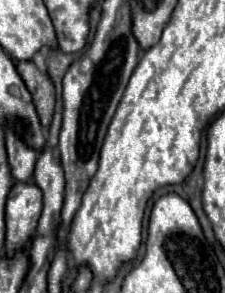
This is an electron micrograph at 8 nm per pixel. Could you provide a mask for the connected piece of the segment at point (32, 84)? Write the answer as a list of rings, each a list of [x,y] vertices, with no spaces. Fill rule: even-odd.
[[[32,60],[16,62],[16,70],[18,70],[20,78],[24,80],[28,92],[32,94],[32,100],[34,100],[42,126],[48,128],[52,122],[52,112],[54,112],[54,86],[52,86],[48,74],[40,72]]]

